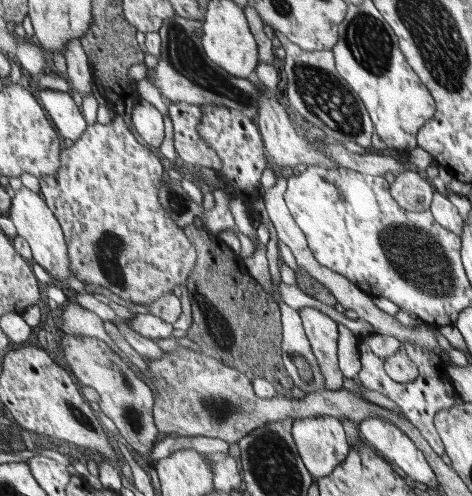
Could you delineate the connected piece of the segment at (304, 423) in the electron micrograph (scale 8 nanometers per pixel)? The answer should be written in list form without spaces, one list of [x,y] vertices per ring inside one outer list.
[[[314,416],[313,418],[297,418],[294,421],[292,434],[297,450],[309,469],[318,480],[329,476],[337,466],[343,464],[352,452],[352,444],[348,440],[344,424],[335,416]]]

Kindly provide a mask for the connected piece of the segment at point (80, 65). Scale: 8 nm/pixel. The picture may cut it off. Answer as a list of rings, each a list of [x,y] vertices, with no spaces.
[[[79,38],[73,39],[68,44],[65,54],[67,62],[67,80],[73,90],[81,96],[91,96],[91,79],[94,78],[91,61],[87,58],[83,44]]]

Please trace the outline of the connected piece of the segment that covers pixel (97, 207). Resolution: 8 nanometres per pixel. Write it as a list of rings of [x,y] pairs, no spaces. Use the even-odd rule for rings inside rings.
[[[114,116],[110,123],[88,125],[73,145],[61,153],[62,167],[56,176],[41,178],[41,195],[56,213],[70,246],[71,268],[83,283],[101,285],[121,299],[137,305],[155,302],[190,279],[198,259],[197,247],[162,207],[159,189],[166,172],[153,151],[137,142],[122,116]]]

